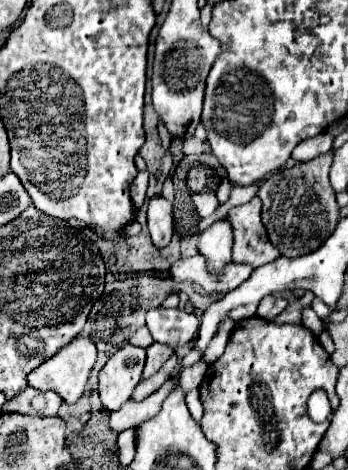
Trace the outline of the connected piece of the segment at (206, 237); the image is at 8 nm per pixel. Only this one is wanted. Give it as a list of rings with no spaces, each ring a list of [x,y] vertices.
[[[228,218],[214,222],[198,238],[198,254],[206,258],[210,274],[222,274],[226,264],[232,262],[232,228]]]

